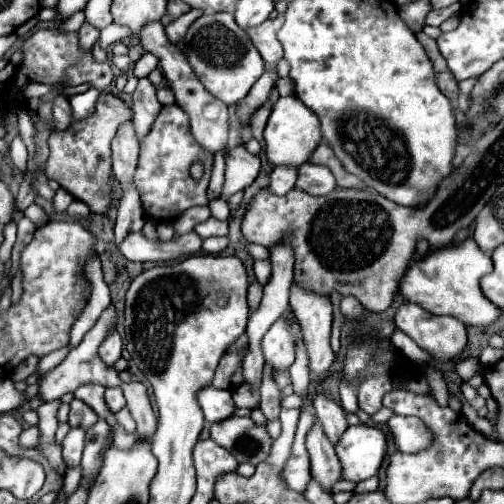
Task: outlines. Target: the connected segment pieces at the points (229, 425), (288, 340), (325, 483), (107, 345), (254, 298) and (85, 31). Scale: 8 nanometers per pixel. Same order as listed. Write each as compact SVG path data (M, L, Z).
M229 417L211 425L211 439L231 451L239 463L259 465L269 453L273 439L265 425L255 425L251 417Z
M279 317L265 333L261 347L265 361L271 363L273 369L287 369L295 361L293 323L285 317Z
M319 423L307 435L307 451L311 457L313 479L323 491L333 493L333 485L339 481L339 461L335 461L335 449L323 435Z
M117 331L109 333L109 337L105 339L105 343L99 349L99 355L107 365L115 365L115 361L121 357L121 337Z
M251 281L249 283L249 307L251 309L257 309L259 307L259 301L261 301L261 285L259 281Z
M83 23L77 35L79 35L79 47L85 49L85 51L89 51L99 39L99 31L95 27L91 27L89 23Z

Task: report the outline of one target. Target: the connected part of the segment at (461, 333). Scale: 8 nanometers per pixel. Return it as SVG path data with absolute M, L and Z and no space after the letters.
M403 303L399 307L399 311L395 315L395 325L403 333L407 333L435 361L455 361L467 347L467 329L461 321L457 321L455 317L449 317L449 315L437 317L413 303Z

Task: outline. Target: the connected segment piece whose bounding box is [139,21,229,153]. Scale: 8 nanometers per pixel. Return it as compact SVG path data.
M151 21L151 23L143 25L143 29L139 31L139 41L145 47L145 51L151 51L159 57L159 65L163 69L165 79L169 81L169 87L175 93L177 105L189 115L191 135L195 137L195 141L209 153L223 149L223 145L227 145L227 119L229 119L227 105L223 105L223 101L219 101L217 97L211 97L211 93L207 93L207 89L203 89L201 81L197 81L197 77L193 75L193 69L187 63L185 55L167 41L165 29L159 21Z

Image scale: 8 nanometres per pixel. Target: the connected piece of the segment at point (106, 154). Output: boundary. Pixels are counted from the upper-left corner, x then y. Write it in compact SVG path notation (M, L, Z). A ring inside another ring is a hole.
M101 93L97 99L95 113L83 121L73 123L63 133L53 133L49 137L51 155L47 159L47 177L55 179L67 193L75 199L89 205L91 213L107 215L113 207L117 207L113 173L111 173L111 141L119 129L119 125L131 121L131 107L117 95Z

